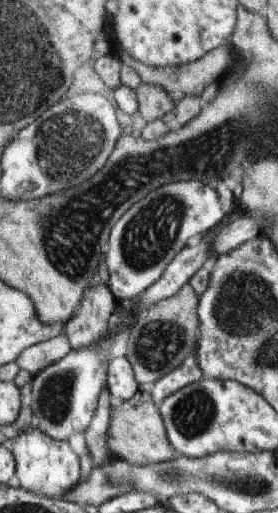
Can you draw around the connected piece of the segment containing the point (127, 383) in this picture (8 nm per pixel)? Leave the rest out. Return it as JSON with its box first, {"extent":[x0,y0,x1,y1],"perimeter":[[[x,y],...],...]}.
{"extent":[106,356,138,403],"perimeter":[[[117,356],[108,363],[106,388],[114,403],[130,400],[138,392],[138,383],[126,357]]]}

